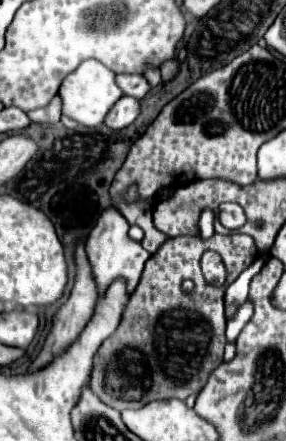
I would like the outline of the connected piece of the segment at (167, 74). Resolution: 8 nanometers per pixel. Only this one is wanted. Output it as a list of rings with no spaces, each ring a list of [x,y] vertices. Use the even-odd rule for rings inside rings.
[[[172,59],[165,61],[160,66],[162,80],[165,83],[170,82],[176,77],[176,74],[179,72],[180,62],[178,60]]]

